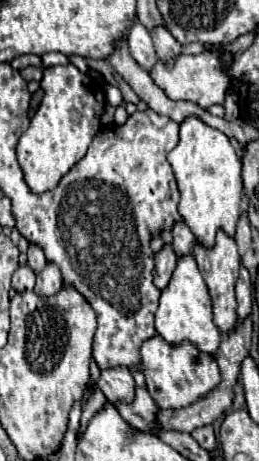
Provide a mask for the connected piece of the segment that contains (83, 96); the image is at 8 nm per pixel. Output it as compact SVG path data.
M56 65L44 69L42 79L44 99L30 121L30 127L18 141L18 163L24 171L24 181L34 193L54 189L60 179L84 155L94 135L100 129L100 115L106 105L104 89L92 77L80 73L74 65Z

